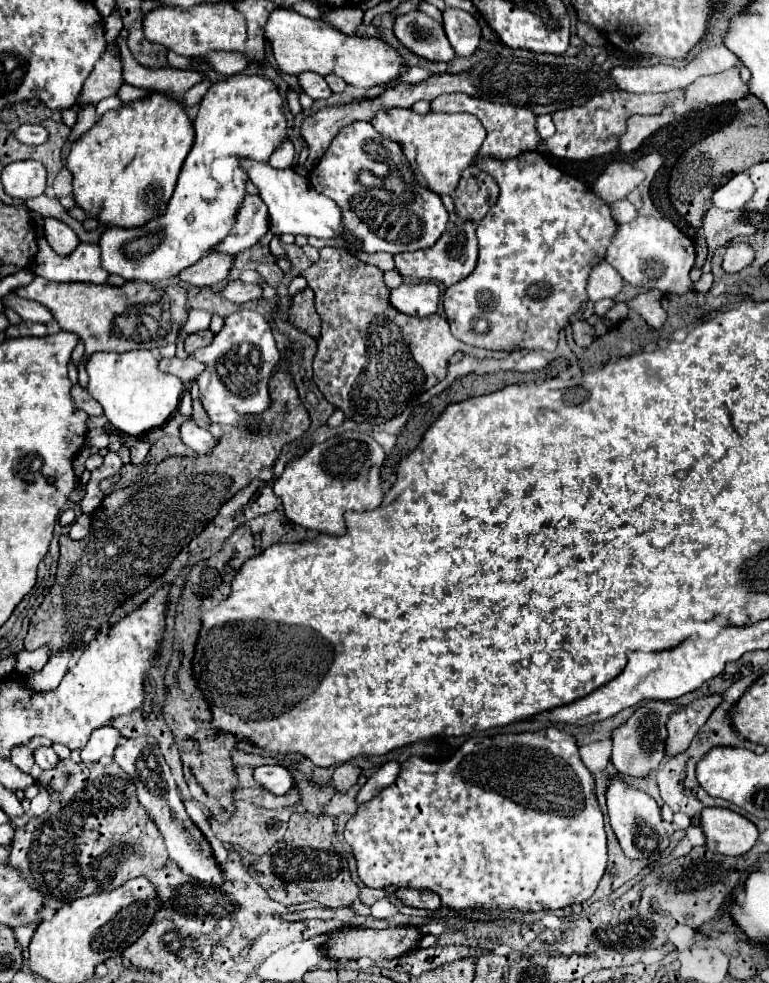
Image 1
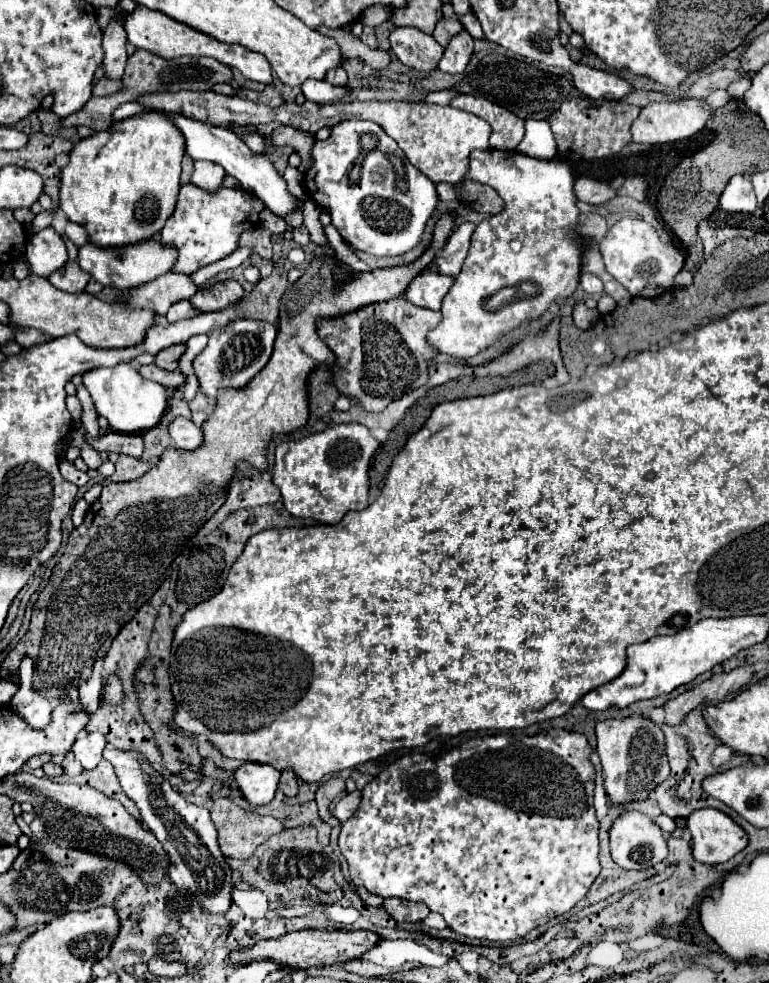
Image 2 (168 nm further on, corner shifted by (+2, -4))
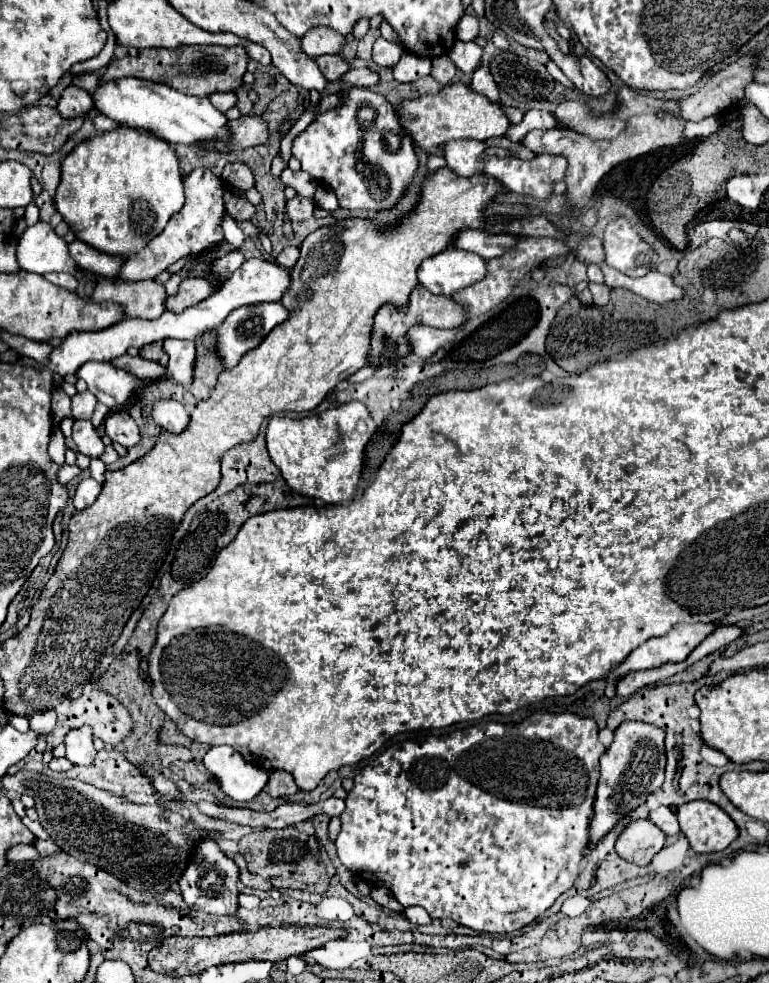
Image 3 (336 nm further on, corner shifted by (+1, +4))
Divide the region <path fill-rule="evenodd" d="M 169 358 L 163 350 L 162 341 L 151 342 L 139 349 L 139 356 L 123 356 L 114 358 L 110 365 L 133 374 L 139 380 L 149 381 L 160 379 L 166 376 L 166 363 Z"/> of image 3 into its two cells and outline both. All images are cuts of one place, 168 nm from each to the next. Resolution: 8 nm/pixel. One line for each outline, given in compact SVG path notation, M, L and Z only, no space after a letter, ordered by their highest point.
M162 341L151 342L151 344L142 346L139 349L139 357L144 360L150 360L153 362L157 362L157 364L166 367L166 363L168 363L169 358L163 350Z
M127 353L114 358L114 360L110 361L110 365L120 370L125 370L128 374L133 374L133 376L143 382L152 382L152 380L166 376L166 367L157 364L157 362L144 360L139 356L129 356Z

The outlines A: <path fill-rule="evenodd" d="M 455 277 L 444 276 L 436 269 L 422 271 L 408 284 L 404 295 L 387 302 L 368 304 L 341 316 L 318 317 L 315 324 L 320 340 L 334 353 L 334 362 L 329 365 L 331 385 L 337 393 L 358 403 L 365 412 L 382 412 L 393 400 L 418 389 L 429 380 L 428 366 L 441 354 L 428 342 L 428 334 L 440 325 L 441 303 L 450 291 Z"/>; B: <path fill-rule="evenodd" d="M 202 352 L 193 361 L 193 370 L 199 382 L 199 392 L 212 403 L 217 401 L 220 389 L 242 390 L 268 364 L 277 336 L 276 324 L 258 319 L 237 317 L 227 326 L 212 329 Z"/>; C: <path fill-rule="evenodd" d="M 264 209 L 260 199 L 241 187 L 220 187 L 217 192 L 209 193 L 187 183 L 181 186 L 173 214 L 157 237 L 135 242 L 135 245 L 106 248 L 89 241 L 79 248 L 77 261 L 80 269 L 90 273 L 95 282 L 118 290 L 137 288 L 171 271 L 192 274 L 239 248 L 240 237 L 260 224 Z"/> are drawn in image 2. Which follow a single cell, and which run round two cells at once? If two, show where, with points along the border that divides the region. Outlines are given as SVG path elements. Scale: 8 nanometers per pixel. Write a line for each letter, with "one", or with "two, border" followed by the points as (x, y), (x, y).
A: two, border (402, 296), (414, 305), (433, 311), (440, 311)
B: one
C: two, border (158, 236), (161, 241), (171, 245), (176, 250), (176, 261), (171, 267), (172, 270)

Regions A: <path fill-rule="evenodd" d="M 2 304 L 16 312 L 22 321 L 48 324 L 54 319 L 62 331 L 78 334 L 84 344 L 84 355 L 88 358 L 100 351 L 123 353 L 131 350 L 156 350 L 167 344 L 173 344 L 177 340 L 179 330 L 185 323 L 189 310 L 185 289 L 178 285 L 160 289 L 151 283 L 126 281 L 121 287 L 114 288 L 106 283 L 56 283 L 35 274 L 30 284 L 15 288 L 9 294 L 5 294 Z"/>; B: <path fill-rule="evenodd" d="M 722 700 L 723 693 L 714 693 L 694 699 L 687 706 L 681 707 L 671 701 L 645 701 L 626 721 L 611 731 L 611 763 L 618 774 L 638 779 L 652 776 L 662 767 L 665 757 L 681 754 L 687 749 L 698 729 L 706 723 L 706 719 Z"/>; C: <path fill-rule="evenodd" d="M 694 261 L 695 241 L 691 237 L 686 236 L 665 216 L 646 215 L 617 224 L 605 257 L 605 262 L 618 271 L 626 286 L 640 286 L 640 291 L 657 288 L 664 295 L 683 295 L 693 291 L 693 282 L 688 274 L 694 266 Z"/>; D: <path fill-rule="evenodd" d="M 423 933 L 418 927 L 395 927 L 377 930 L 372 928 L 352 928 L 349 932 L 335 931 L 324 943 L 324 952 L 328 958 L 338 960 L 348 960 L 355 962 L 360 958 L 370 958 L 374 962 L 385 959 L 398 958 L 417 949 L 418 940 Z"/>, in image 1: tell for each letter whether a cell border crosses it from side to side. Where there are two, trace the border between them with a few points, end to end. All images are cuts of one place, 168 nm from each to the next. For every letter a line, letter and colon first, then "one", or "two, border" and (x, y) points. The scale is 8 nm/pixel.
A: two, border (12, 293), (40, 303), (53, 318)
B: two, border (679, 708), (672, 711), (665, 721), (667, 736), (664, 748), (667, 756)
C: one
D: one

